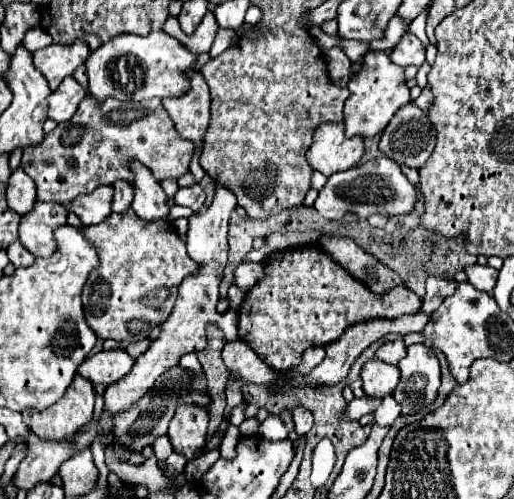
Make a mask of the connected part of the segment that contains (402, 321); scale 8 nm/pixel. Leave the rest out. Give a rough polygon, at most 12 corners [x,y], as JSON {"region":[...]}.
{"region":[[425,312],[347,326],[325,346],[327,358],[299,384],[337,384],[355,358],[385,334],[421,332]]}

